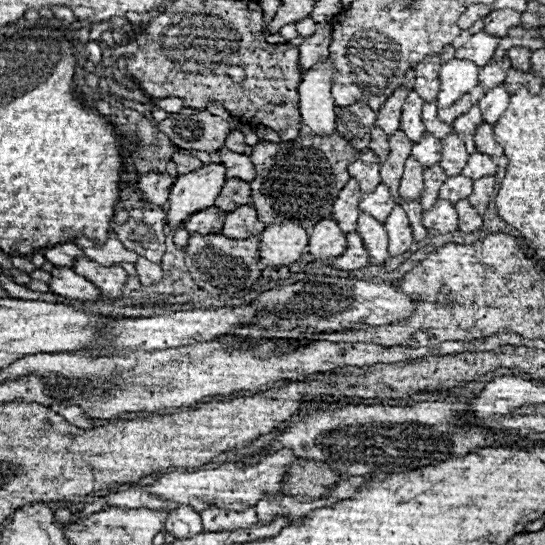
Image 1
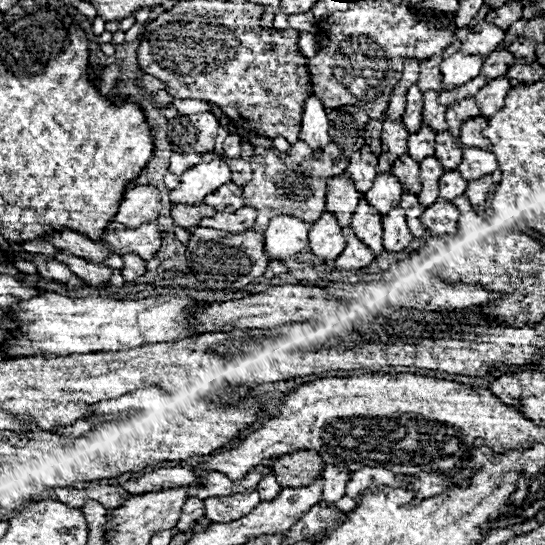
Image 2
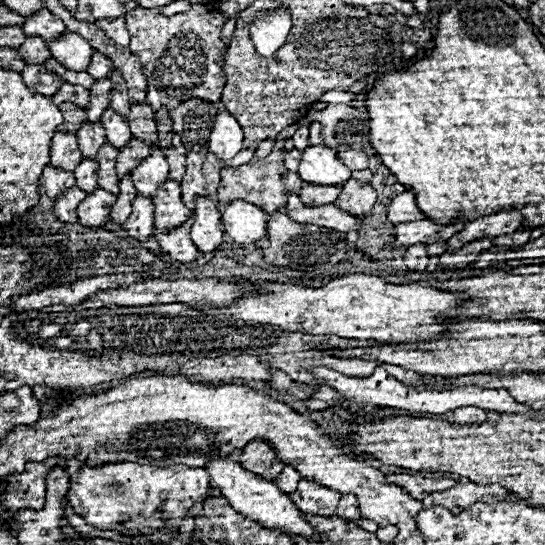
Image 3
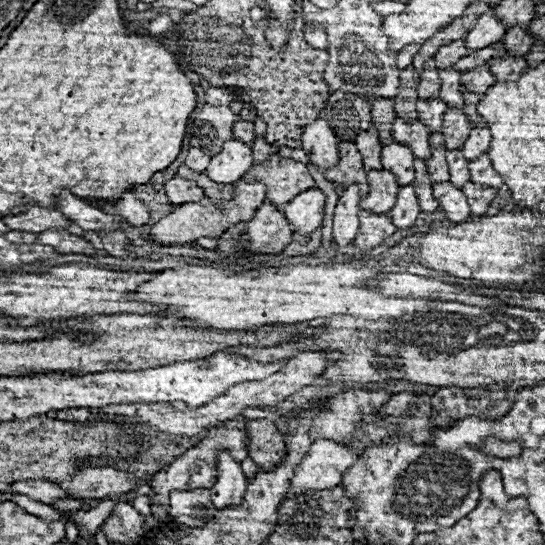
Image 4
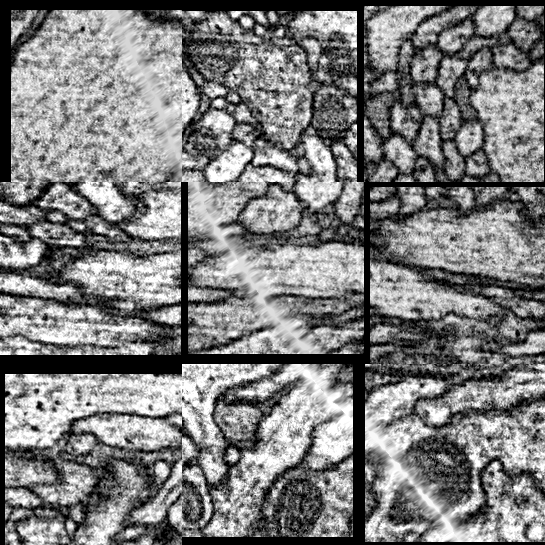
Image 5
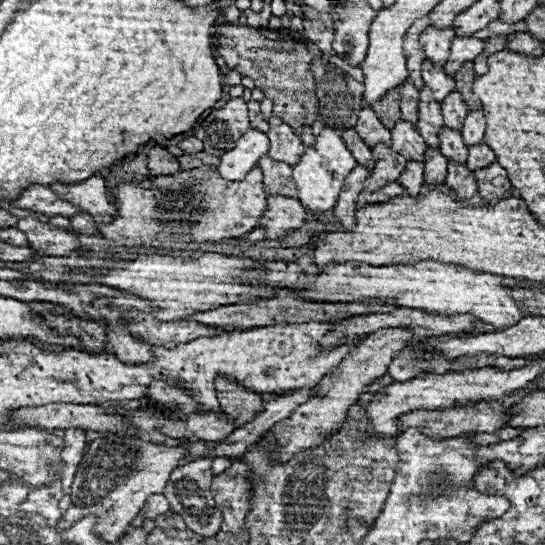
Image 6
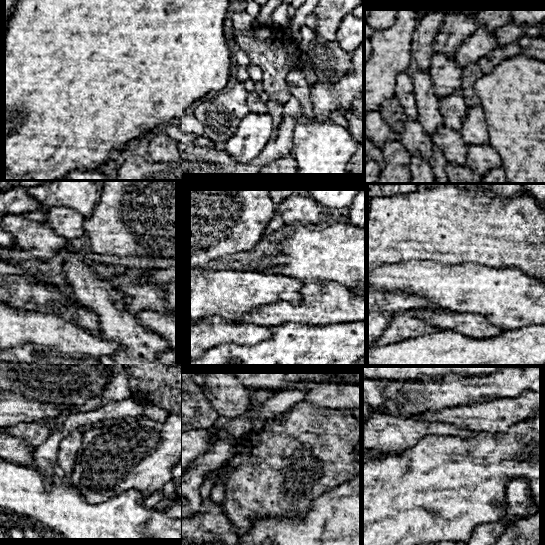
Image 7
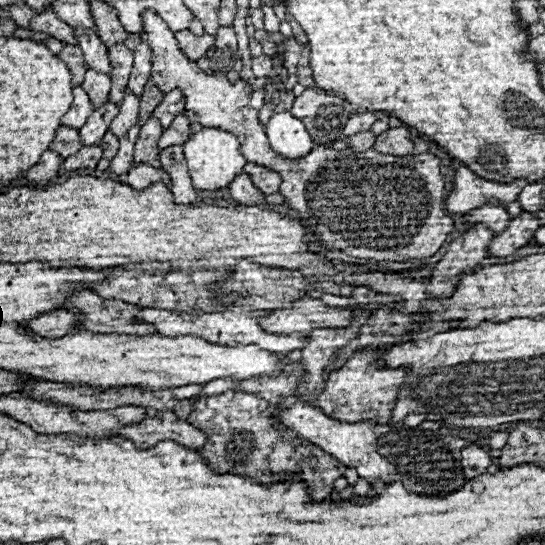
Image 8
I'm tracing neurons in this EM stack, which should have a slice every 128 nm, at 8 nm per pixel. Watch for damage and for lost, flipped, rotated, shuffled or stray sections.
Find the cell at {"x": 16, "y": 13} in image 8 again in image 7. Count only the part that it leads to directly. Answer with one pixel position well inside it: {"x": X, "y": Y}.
{"x": 509, "y": 33}

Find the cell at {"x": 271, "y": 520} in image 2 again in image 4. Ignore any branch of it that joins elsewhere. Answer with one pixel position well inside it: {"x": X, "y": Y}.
{"x": 326, "y": 462}

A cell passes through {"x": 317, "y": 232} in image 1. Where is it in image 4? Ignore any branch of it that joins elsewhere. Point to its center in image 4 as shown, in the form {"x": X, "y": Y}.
{"x": 346, "y": 222}

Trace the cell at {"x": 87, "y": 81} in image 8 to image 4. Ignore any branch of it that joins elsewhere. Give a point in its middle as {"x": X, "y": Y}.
{"x": 456, "y": 127}

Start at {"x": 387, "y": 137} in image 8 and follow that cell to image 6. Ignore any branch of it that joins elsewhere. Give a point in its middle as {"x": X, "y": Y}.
{"x": 161, "y": 163}

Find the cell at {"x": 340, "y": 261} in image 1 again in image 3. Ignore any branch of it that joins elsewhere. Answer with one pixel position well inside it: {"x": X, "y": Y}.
{"x": 176, "y": 244}

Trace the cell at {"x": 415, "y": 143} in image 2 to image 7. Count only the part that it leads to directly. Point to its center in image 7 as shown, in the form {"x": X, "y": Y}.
{"x": 446, "y": 75}

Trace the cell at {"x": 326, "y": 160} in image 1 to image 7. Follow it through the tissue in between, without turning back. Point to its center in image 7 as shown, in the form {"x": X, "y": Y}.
{"x": 285, "y": 166}

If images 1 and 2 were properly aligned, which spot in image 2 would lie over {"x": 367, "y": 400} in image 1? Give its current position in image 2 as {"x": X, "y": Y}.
{"x": 372, "y": 397}

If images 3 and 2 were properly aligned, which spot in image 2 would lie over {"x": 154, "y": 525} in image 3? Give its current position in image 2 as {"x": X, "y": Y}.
{"x": 395, "y": 522}

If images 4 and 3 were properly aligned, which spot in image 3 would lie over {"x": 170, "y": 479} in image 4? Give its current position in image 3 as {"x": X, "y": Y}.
{"x": 374, "y": 479}

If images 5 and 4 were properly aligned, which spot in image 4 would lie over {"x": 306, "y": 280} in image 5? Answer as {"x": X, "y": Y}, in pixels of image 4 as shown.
{"x": 303, "y": 294}

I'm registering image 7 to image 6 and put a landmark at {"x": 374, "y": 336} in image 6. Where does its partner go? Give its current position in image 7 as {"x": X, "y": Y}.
{"x": 380, "y": 339}

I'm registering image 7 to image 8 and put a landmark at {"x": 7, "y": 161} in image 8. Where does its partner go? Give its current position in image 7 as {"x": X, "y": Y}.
{"x": 540, "y": 171}

